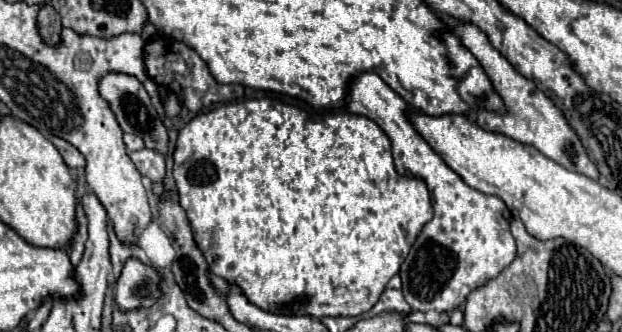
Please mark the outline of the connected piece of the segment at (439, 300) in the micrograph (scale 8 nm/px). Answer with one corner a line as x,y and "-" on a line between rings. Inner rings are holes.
360,72
348,82
346,88
346,110
352,114
366,116
374,120
384,134
392,142
392,156
398,174
404,176
416,176
422,178
428,184
430,196
432,196
432,208
434,208
434,218
422,228
420,236
416,238
408,258
400,266
400,278
402,278
402,292
406,296
406,302
412,306
412,310
436,310
436,312
450,312
454,306
464,306
466,296
486,284
490,278
494,278
502,268
506,268
514,256
516,256
516,244
510,234
510,222
506,218
506,204
498,196
486,196
468,184
446,166
446,162
424,142
424,138
410,126
410,120
406,118
406,100
400,98
384,80
374,74
374,72

